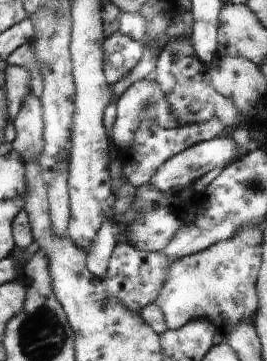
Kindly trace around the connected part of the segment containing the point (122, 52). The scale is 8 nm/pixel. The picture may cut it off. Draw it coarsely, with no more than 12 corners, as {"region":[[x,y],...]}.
{"region":[[117,31],[102,44],[111,87],[142,59],[142,42]]}

